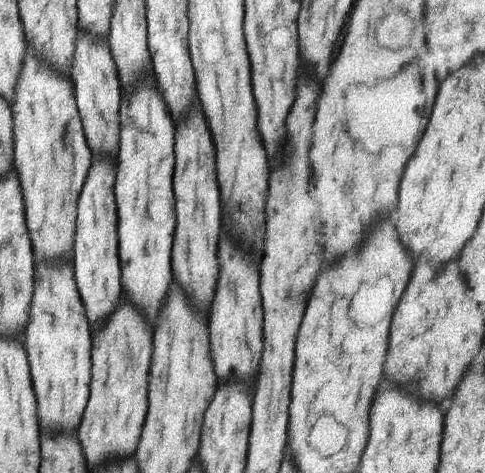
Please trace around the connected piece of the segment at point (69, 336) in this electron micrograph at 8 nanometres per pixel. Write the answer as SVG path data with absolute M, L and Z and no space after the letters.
M73 255L65 260L37 264L36 279L36 293L32 301L32 311L30 312L29 325L25 333L24 345L28 350L33 389L38 401L40 432L43 436L53 436L56 432L69 434L70 432L78 431L90 400L93 333L86 314L84 301L76 284Z

